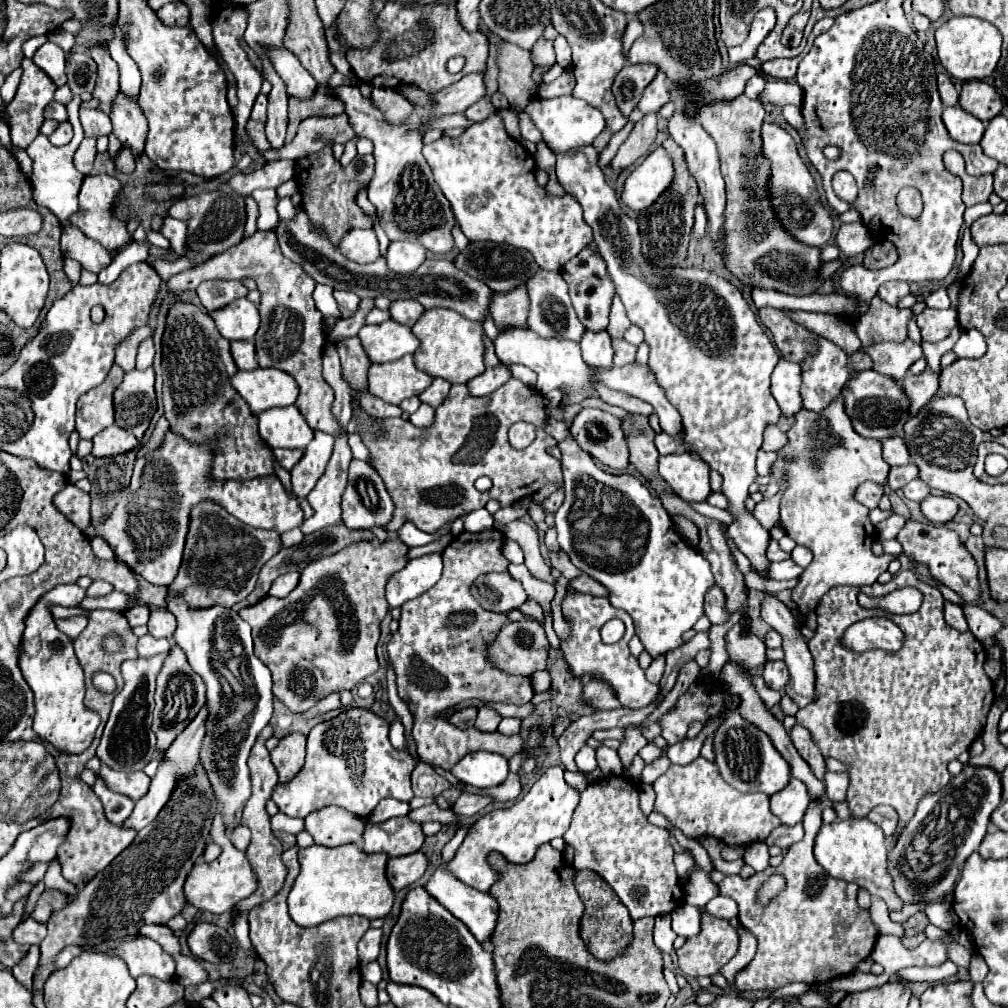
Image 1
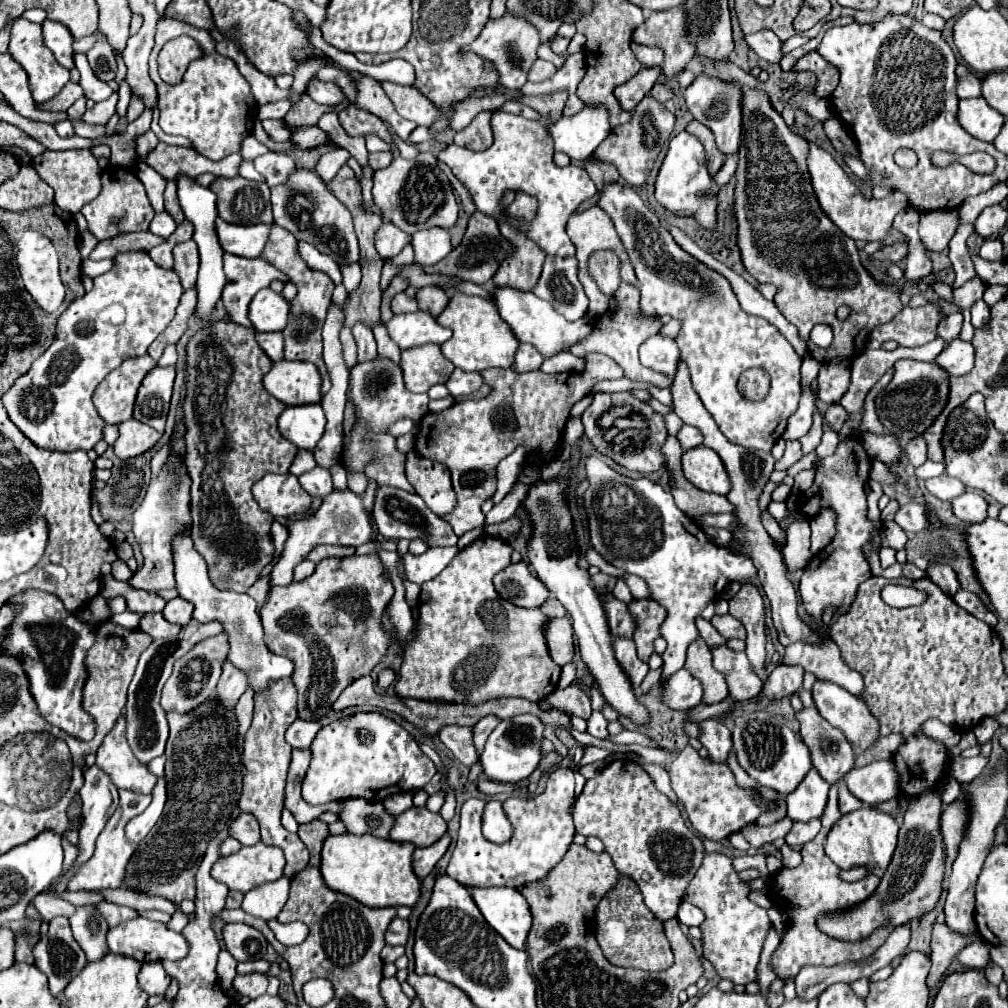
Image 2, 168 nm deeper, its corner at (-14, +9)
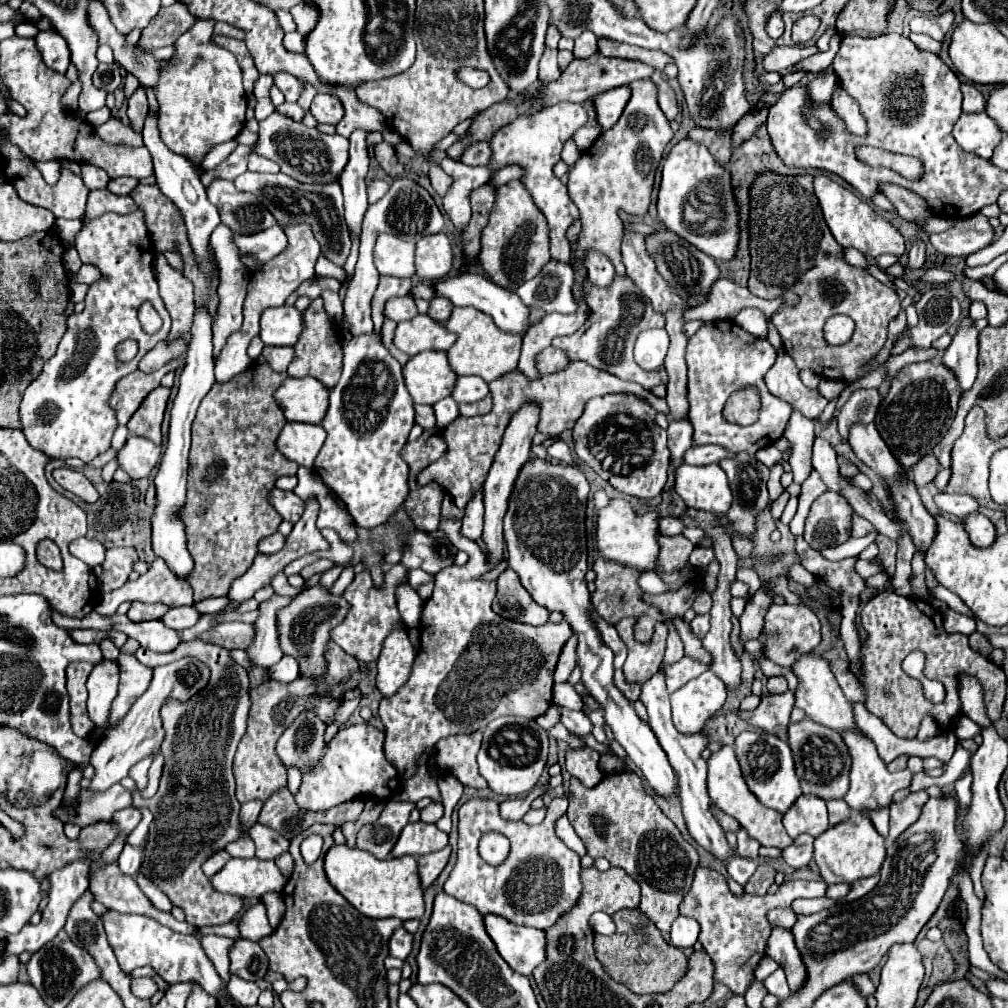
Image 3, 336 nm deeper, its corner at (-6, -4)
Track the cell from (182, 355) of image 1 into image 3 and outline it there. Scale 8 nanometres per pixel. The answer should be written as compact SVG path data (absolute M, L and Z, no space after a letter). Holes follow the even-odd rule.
M252 364L238 376L220 384L214 382L210 394L202 398L194 424L192 424L192 448L190 448L190 468L188 468L188 494L186 506L182 510L182 520L186 524L188 552L194 558L194 570L190 574L190 586L194 590L194 602L212 596L226 596L232 582L240 578L254 562L256 546L260 538L270 536L278 530L282 518L274 508L268 506L268 492L274 488L280 476L294 476L298 464L284 458L276 450L276 438L286 424L286 418L272 394L280 386L282 378L288 374L278 374L270 370L268 364Z

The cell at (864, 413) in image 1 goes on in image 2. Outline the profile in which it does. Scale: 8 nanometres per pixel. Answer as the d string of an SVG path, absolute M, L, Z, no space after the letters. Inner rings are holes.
M902 359L894 365L896 373L890 385L876 397L876 409L882 425L902 439L904 443L924 435L924 431L934 423L934 419L942 413L948 401L948 383L950 375L936 363L926 361L910 361Z

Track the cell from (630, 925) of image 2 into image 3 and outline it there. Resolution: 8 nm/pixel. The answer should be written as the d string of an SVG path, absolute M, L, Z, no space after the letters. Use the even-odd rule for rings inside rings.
M618 910L616 914L612 914L612 920L616 924L616 932L612 936L594 936L596 958L600 960L608 976L634 990L634 994L654 994L670 990L686 970L686 956L682 954L682 950L670 946L662 938L660 930L638 910Z

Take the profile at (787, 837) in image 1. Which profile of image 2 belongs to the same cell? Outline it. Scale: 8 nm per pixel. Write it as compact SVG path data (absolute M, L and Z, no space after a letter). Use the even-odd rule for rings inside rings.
M812 819L808 823L794 823L792 831L786 835L786 843L790 847L802 847L812 841L820 831L820 819Z

